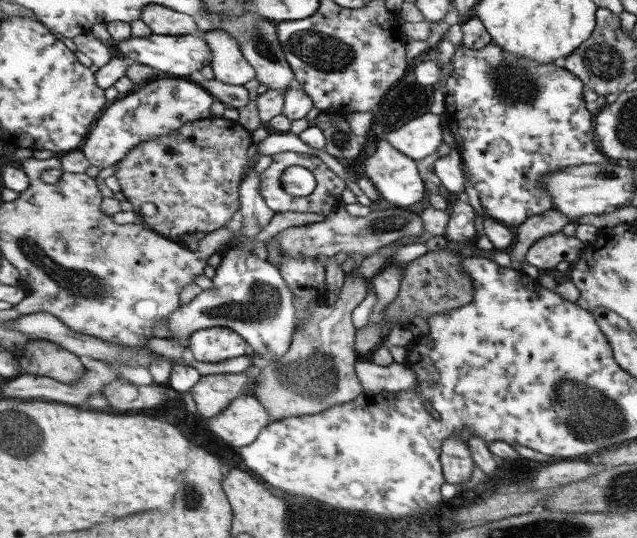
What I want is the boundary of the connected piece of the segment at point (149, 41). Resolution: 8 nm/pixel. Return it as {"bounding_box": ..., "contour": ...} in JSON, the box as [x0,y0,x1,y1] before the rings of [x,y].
{"bounding_box":[114,32,210,78],"contour":[[[199,32],[178,36],[150,33],[142,38],[130,35],[127,39],[114,43],[122,56],[131,58],[134,62],[143,64],[143,66],[149,66],[160,72],[167,72],[172,76],[181,78],[188,78],[191,72],[200,70],[203,66],[209,65],[210,62],[210,49],[202,40]]]}

